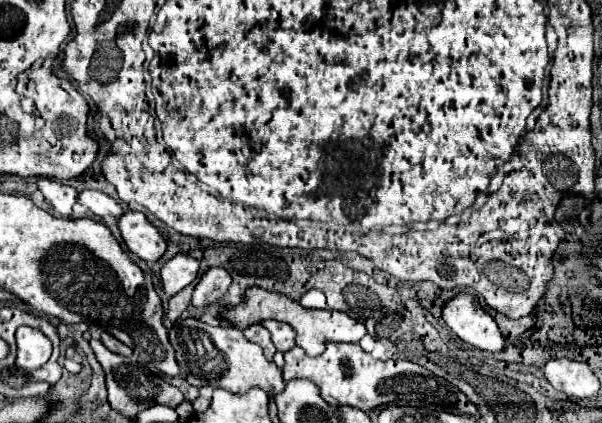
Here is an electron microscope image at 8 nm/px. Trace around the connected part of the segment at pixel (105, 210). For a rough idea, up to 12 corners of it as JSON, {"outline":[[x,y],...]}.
{"outline":[[99,190],[79,192],[95,216],[121,216],[123,208]]}

